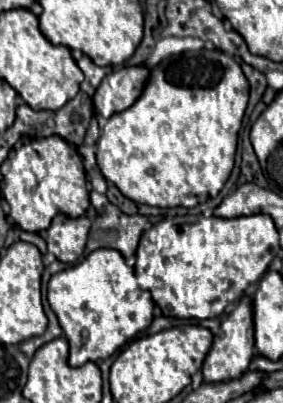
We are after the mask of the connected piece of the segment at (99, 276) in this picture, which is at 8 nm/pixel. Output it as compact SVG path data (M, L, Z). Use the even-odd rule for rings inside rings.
M114 249L92 251L84 261L52 275L48 303L70 343L70 367L110 357L152 323L154 301L148 291L138 289L134 271Z

